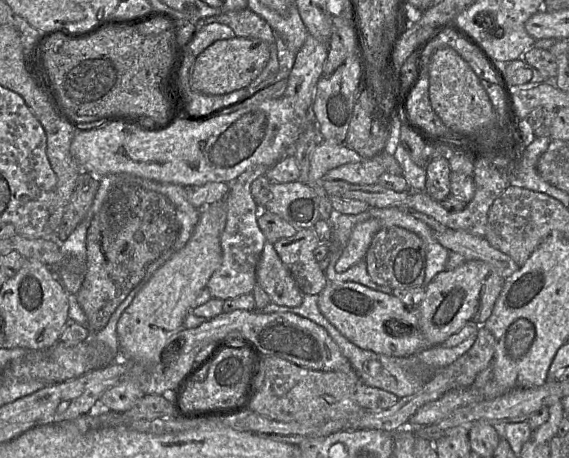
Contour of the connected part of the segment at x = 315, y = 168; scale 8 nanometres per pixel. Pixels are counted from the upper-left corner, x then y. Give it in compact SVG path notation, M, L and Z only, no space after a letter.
M320 137L320 143L315 147L310 159L310 180L321 183L329 170L362 160L363 158L356 151L348 148L345 143L341 145L331 144Z

